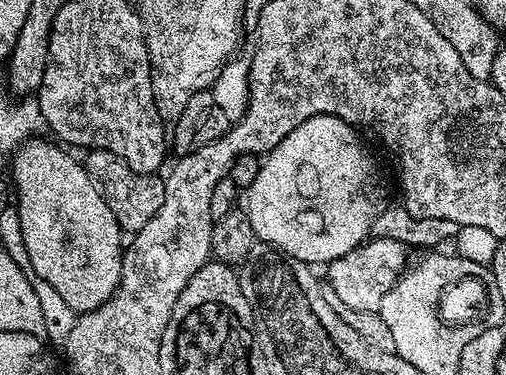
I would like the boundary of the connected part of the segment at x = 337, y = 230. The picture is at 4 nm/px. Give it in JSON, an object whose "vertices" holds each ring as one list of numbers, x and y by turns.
{"vertices":[[327,114,312,116,308,120,304,120,304,124,292,128,292,132,288,132,288,136,284,136,284,140,280,140,280,144,276,144,276,148,272,148,269,154,261,159,256,172,256,180,252,180,252,184,245,187,244,190,244,209,254,229,255,239,259,243,274,246,277,250,283,250,289,258,298,258,307,264,315,264,314,262,329,264,335,262,340,256,352,252,352,248,361,246,370,238,370,229,376,216,380,216,380,212,384,209,384,201,382,202,382,190,378,187,378,166,374,163,369,148,362,143,362,138,357,132,359,133,351,123,340,120,336,116,328,116]]}

